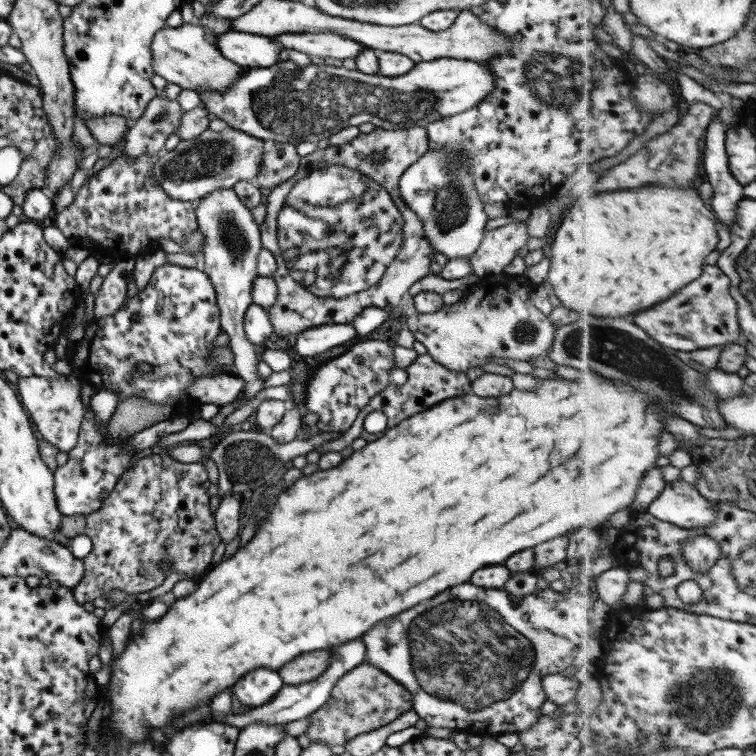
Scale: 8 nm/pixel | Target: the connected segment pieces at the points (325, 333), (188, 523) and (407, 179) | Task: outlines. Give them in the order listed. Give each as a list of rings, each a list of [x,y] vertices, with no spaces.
[[[349,323],[320,325],[297,333],[294,347],[298,356],[309,358],[339,346],[356,335]]]
[[[165,449],[162,451],[154,451],[150,453],[141,454],[134,461],[133,466],[129,467],[113,486],[113,489],[107,493],[107,496],[102,500],[101,506],[95,511],[90,512],[88,515],[84,515],[86,525],[84,528],[84,535],[89,538],[91,543],[91,549],[87,556],[82,559],[83,577],[79,579],[79,582],[71,588],[73,598],[77,603],[82,605],[84,602],[92,601],[97,596],[105,596],[107,592],[111,590],[119,590],[123,594],[134,594],[139,592],[147,592],[155,586],[159,586],[163,579],[171,572],[184,572],[187,578],[198,580],[203,576],[208,568],[211,566],[211,557],[213,556],[213,550],[219,544],[219,533],[215,528],[214,514],[209,511],[209,496],[205,493],[209,486],[209,480],[207,479],[207,471],[201,463],[182,463],[175,458],[171,457],[169,453],[165,453]]]
[[[447,148],[427,150],[399,176],[397,189],[405,205],[421,219],[423,235],[435,252],[450,259],[469,257],[477,250],[488,218],[461,152]]]

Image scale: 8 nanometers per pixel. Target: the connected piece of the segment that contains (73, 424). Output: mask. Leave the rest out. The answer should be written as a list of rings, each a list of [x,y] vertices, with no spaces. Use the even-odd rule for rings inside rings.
[[[57,374],[57,378],[18,377],[14,387],[28,418],[31,419],[32,426],[41,434],[41,438],[56,446],[61,452],[69,452],[77,444],[80,423],[84,416],[79,393],[80,383],[77,376],[75,374],[67,376]]]

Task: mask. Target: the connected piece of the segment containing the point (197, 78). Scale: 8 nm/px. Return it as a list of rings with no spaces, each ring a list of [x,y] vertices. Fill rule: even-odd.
[[[185,23],[177,28],[161,28],[151,38],[151,67],[153,74],[163,77],[169,84],[196,92],[211,90],[225,92],[243,74],[247,67],[239,66],[223,57],[217,49],[218,34],[199,25]]]

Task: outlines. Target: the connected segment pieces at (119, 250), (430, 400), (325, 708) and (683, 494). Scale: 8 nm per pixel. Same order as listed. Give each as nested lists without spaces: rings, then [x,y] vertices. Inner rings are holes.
[[[121,152],[113,161],[91,175],[82,184],[72,202],[61,208],[53,219],[69,246],[81,247],[90,255],[99,254],[103,258],[123,260],[139,258],[139,242],[171,238],[173,242],[183,242],[197,228],[196,216],[189,201],[169,198],[153,177],[153,164],[159,160],[161,152],[153,155],[143,153],[129,157]]]
[[[427,354],[418,355],[411,364],[404,368],[407,378],[400,386],[389,382],[387,387],[375,394],[369,399],[369,402],[360,410],[356,420],[351,427],[342,432],[339,437],[327,439],[323,441],[319,447],[315,448],[321,453],[339,452],[343,448],[347,448],[355,440],[355,438],[363,438],[367,443],[381,436],[381,433],[369,434],[361,428],[363,418],[371,412],[383,412],[387,416],[387,429],[394,428],[395,425],[404,419],[410,418],[413,414],[422,412],[426,408],[445,400],[445,398],[453,398],[453,396],[467,395],[470,392],[470,382],[467,379],[467,373],[450,371],[434,362]]]
[[[362,661],[353,670],[343,673],[331,688],[327,702],[306,717],[308,724],[303,733],[311,743],[321,741],[329,746],[343,745],[353,736],[377,730],[393,722],[411,708],[411,695],[401,684],[383,674],[379,668],[373,668],[371,664]]]
[[[677,479],[669,481],[647,512],[681,528],[712,528],[717,518],[715,503],[695,486]]]

